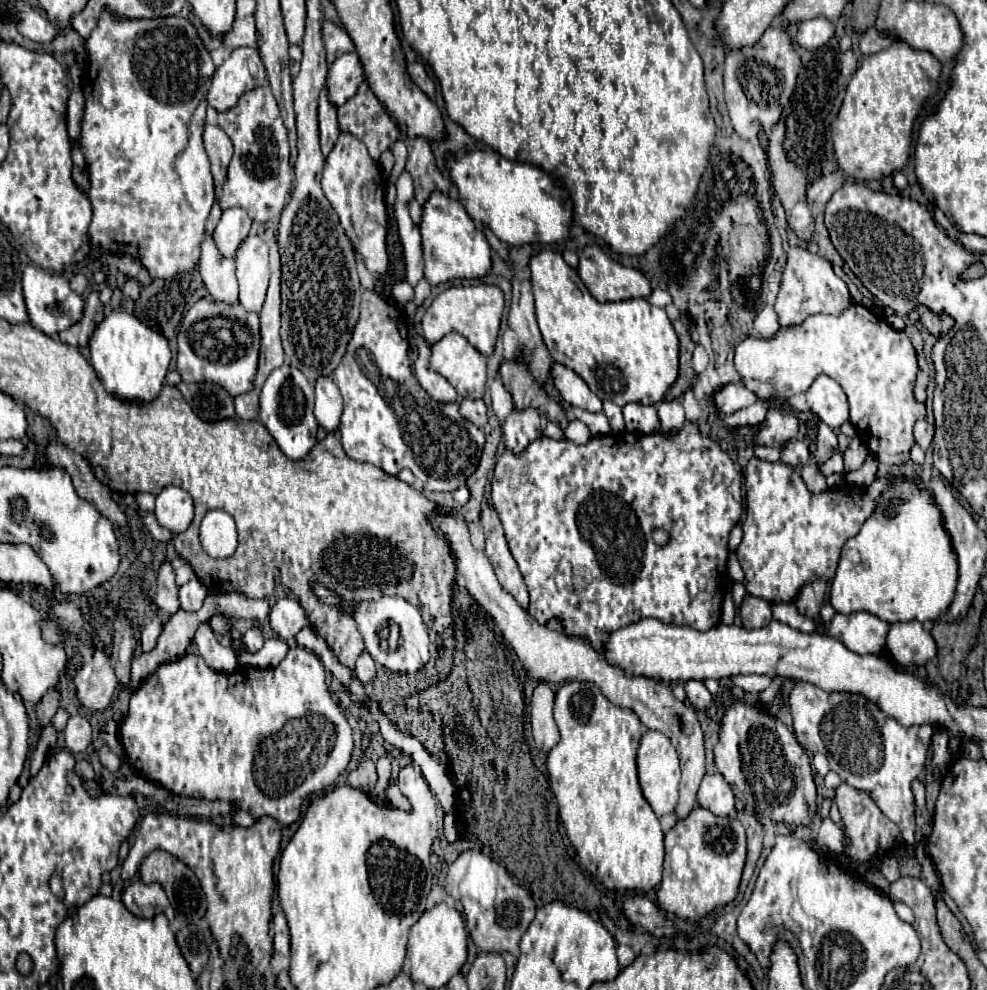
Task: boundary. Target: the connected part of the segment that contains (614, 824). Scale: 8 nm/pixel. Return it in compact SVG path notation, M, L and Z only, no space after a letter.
M565 683L555 699L555 719L561 741L547 753L547 777L555 795L567 839L575 847L581 867L609 891L651 891L661 883L665 861L665 835L657 815L645 801L637 779L637 749L645 733L631 709L615 707L593 683Z

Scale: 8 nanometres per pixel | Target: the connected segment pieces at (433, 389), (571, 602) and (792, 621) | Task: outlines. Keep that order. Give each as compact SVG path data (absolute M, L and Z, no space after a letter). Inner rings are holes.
M413 335L411 339L411 347L417 349L417 361L413 365L413 371L415 371L415 377L417 381L421 383L421 387L429 393L429 397L433 397L435 401L441 401L441 403L449 403L449 401L455 401L459 395L455 391L455 387L445 379L441 377L429 363L429 357L431 357L431 349L429 345L425 343L425 339L421 335Z
M685 421L681 433L675 437L663 437L657 433L651 435L641 435L641 433L611 433L611 435L601 435L601 437L591 437L585 445L575 445L569 439L549 439L549 437L539 437L529 447L525 447L523 453L513 453L511 449L505 449L497 457L497 467L493 473L491 481L493 493L493 509L499 515L499 521L505 531L507 545L511 549L513 559L519 565L521 575L525 577L525 585L531 595L529 603L529 615L541 623L547 625L549 621L557 621L563 627L563 633L569 637L583 637L587 639L593 649L605 651L609 635L617 629L623 629L631 623L637 623L645 617L655 617L663 623L673 623L673 625L685 625L693 627L697 631L709 631L715 627L721 619L721 603L723 603L723 593L725 593L725 583L727 583L727 537L729 531L739 523L741 513L743 513L742 497L742 477L729 455L709 437L701 435L699 429ZM663 527L669 531L671 539L665 547L659 547L653 543L651 533Z
M773 603L773 605L771 605L771 609L773 609L773 617L775 617L777 621L787 623L789 627L793 627L793 629L797 629L797 631L811 633L811 631L815 631L815 629L817 629L815 621L811 621L811 619L803 617L803 615L795 609L795 605L793 605L793 603Z

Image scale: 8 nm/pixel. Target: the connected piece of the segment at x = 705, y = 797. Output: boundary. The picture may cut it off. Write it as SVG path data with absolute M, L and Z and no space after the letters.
M713 773L713 775L703 777L697 799L703 809L707 809L719 817L727 817L735 809L733 791L721 773Z

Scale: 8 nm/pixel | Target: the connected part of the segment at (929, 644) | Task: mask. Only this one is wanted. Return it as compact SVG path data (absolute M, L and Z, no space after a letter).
M919 621L893 623L887 635L887 651L901 665L927 663L937 655L931 633Z

